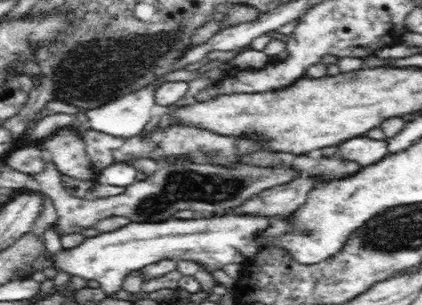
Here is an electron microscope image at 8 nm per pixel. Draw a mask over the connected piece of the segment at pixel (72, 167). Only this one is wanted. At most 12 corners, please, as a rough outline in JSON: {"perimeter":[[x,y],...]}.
{"perimeter":[[73,129],[42,145],[63,175],[92,181],[90,157]]}

